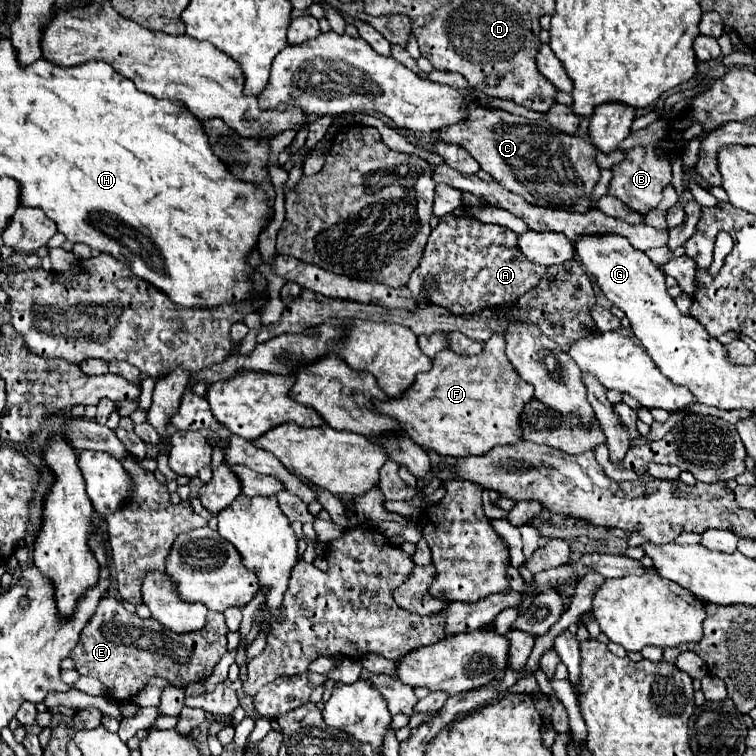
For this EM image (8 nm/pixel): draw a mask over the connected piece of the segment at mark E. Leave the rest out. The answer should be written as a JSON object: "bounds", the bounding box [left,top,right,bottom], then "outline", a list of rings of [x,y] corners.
{"bounds":[69,596,227,702],"outline":[[[105,596],[101,598],[91,622],[81,632],[81,638],[69,658],[75,660],[75,670],[79,674],[97,678],[111,700],[129,702],[145,688],[151,676],[161,676],[175,682],[179,688],[209,678],[227,650],[227,632],[223,614],[209,612],[207,626],[203,630],[175,634],[153,618],[143,620],[137,614],[127,612],[121,600]]]}

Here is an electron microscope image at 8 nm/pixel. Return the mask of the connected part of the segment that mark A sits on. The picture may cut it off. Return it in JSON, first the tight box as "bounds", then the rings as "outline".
{"bounds":[409,214,545,314],"outline":[[[447,214],[433,228],[425,254],[409,278],[409,290],[421,304],[439,304],[455,314],[473,314],[487,306],[499,306],[529,290],[545,276],[545,266],[533,264],[517,246],[519,234],[499,224],[483,224],[473,216]]]}

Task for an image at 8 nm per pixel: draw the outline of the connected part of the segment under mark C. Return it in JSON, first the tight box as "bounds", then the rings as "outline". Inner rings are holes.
{"bounds":[435,106,601,212],"outline":[[[473,106],[473,114],[465,122],[437,130],[435,140],[463,146],[485,172],[529,204],[569,212],[591,208],[591,190],[601,172],[595,162],[597,148],[579,136],[555,130],[545,120],[527,120],[505,110]]]}

